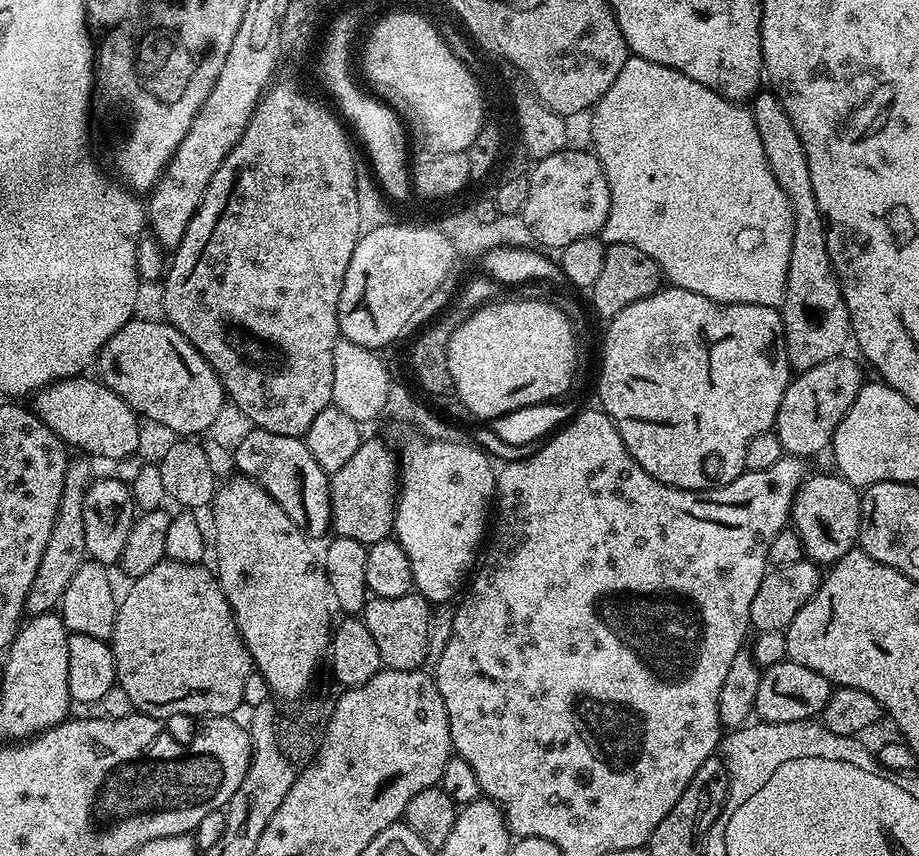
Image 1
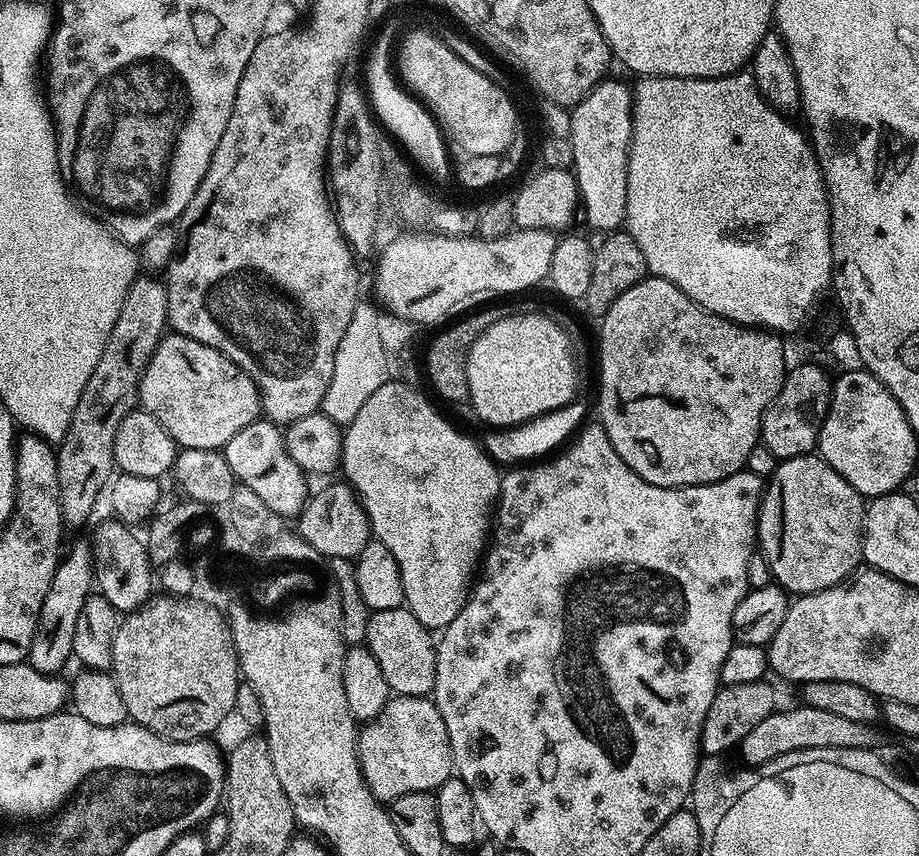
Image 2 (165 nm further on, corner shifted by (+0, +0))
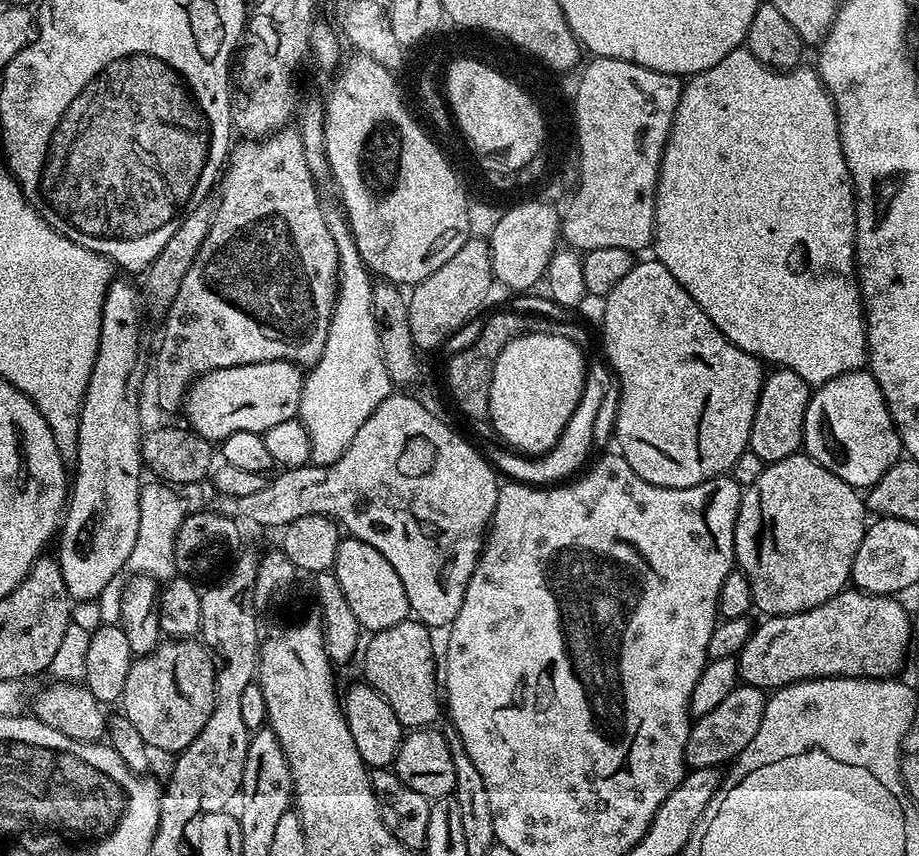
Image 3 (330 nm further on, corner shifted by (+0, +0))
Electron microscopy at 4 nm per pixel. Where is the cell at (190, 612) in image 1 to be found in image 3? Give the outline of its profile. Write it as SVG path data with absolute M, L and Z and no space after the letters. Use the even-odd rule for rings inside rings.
M168 638L154 651L133 659L118 704L149 749L178 754L206 726L206 718L214 710L215 685L216 665L203 643L192 638Z

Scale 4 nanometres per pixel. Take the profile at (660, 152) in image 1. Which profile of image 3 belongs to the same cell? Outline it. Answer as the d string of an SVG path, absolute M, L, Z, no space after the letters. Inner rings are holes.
M741 46L735 48L730 54L726 54L726 58L722 58L722 62L718 62L718 66L710 66L710 70L696 73L681 87L678 110L674 114L672 129L664 147L664 157L660 159L660 177L656 183L655 248L655 259L660 260L662 266L666 266L666 270L670 270L670 274L674 274L674 278L678 278L678 282L686 290L686 294L690 294L690 298L694 298L694 302L698 302L698 306L702 306L702 310L708 315L710 322L714 322L714 326L718 326L718 330L722 335L734 346L746 350L746 354L756 356L761 362L767 362L769 365L772 363L772 366L788 368L794 374L798 374L810 386L825 384L842 374L858 372L865 367L868 358L868 325L864 322L860 303L860 286L856 283L856 192L852 189L852 175L846 166L846 158L842 152L838 117L836 117L836 101L832 99L828 89L820 81L820 74L815 67L801 66L787 72L778 72L775 68L768 68L758 58L754 58L754 54L749 52L747 47Z

